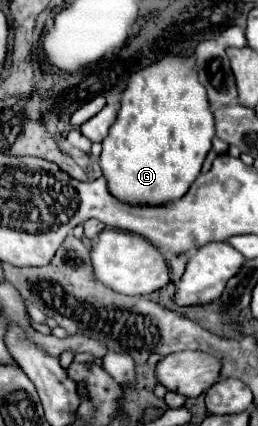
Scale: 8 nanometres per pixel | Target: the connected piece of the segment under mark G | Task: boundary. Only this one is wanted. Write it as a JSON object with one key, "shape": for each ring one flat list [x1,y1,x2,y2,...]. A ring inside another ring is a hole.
{"shape":[[168,55,156,61,154,65,148,65,132,73,128,87,122,93,122,107,118,111,118,119,110,127,108,137,102,141,100,169,108,181,110,193,128,205,172,203,172,199,184,197,192,181,200,175,202,163,208,151,212,149,214,133,214,119,206,97,206,89,198,83,192,57,180,59]]}

